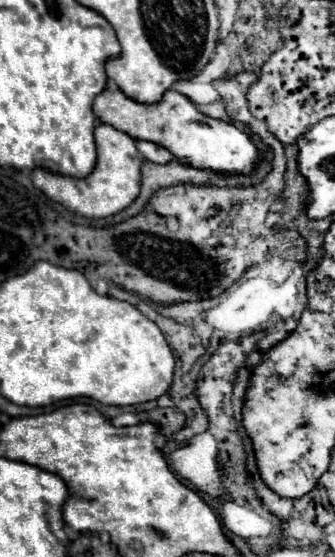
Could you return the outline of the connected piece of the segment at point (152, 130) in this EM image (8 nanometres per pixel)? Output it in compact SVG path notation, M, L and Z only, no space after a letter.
M108 86L94 98L94 114L102 122L126 132L134 140L150 140L170 148L170 152L184 164L210 168L216 172L248 174L258 160L258 148L234 124L214 120L194 108L194 104L176 90L166 90L160 102L142 104L128 98L120 88Z

